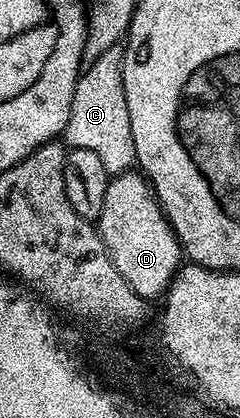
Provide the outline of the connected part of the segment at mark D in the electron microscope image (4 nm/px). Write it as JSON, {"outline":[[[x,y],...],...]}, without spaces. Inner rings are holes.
{"outline":[[[123,172],[108,180],[97,228],[113,267],[121,271],[132,291],[144,299],[162,298],[181,268],[181,250],[163,214],[163,206],[155,200],[150,184],[138,172]]]}

